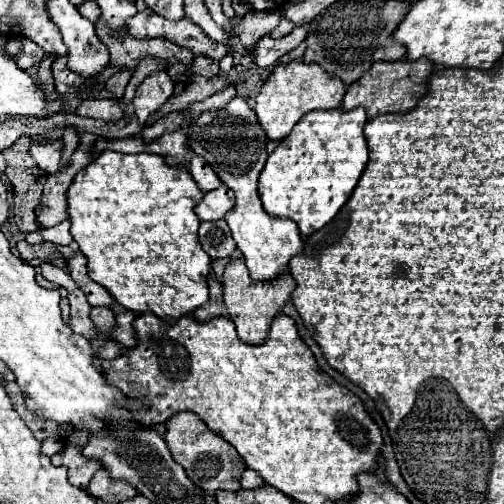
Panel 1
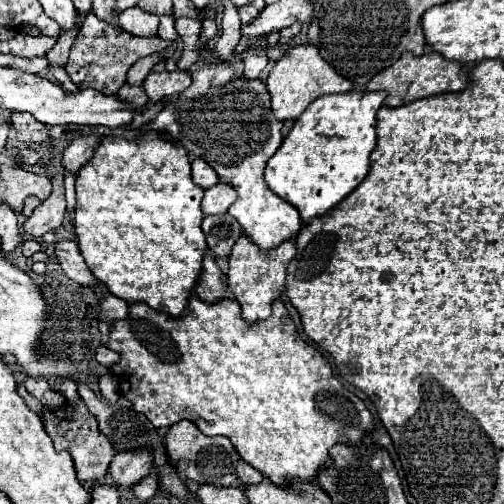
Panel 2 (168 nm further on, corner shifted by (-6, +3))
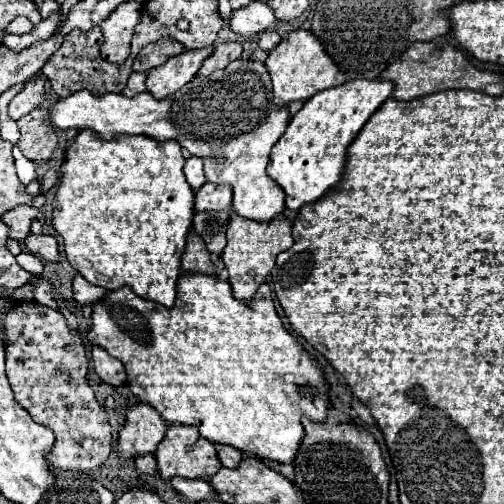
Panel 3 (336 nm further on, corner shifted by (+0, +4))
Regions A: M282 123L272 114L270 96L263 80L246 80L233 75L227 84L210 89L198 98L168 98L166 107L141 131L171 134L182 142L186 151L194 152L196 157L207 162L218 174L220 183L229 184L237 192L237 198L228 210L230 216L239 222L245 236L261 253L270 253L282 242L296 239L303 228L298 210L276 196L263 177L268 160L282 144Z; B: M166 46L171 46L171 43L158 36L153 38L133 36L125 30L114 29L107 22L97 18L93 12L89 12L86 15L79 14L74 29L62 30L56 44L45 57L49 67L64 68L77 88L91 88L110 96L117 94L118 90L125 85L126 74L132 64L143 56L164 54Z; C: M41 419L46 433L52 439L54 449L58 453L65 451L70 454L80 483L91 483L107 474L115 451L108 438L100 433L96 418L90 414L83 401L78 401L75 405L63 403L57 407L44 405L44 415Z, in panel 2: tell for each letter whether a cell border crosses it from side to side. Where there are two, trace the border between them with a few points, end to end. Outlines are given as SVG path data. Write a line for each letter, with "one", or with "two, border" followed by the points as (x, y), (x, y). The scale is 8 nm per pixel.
A: one
B: two, border (85, 15), (70, 46), (65, 67)
C: one

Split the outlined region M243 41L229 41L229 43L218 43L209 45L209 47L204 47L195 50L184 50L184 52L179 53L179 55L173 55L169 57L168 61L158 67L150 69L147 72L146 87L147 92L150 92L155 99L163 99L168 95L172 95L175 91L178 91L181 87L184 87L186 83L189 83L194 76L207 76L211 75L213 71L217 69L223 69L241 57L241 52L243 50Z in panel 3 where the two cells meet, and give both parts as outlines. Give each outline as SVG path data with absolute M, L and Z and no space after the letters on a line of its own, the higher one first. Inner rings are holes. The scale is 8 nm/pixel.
M237 40L216 44L214 54L204 60L202 67L198 70L197 76L211 75L213 71L223 69L228 63L241 57L243 50L242 43L242 40Z
M216 44L195 50L184 50L179 55L169 57L168 61L147 72L146 87L155 99L172 95L197 76L202 63L214 54Z

